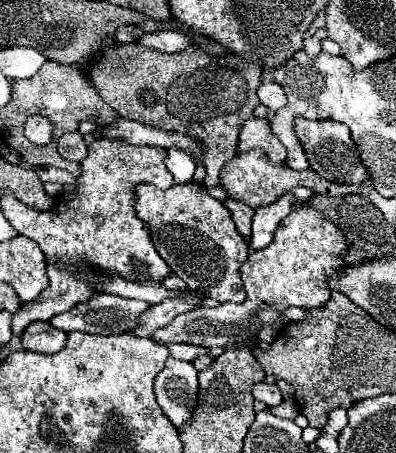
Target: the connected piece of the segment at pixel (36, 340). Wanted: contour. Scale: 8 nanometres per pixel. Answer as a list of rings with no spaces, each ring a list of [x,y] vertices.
[[[31,323],[21,335],[23,347],[35,353],[57,353],[63,349],[65,341],[67,333],[51,327],[51,323]]]

